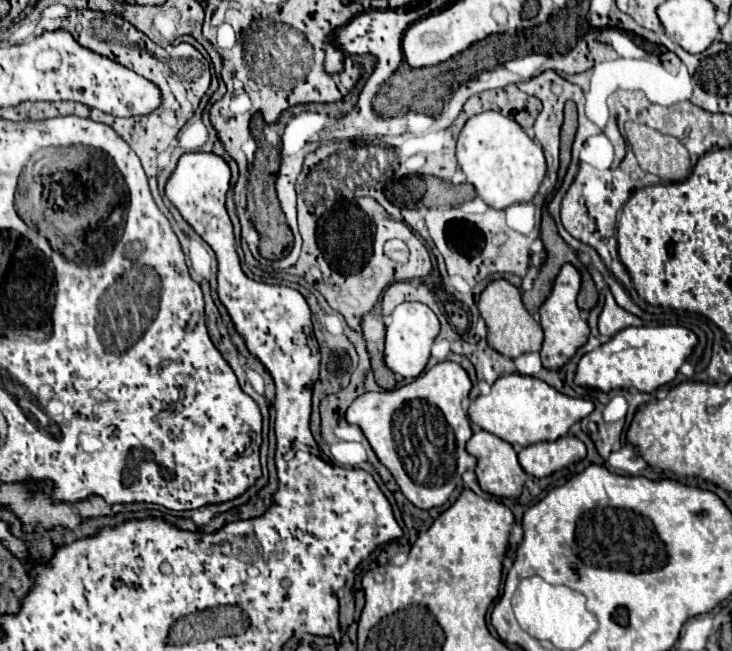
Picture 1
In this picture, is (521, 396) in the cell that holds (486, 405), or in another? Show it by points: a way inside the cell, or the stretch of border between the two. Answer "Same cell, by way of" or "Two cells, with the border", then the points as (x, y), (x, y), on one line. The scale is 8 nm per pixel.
Same cell, by way of (503, 407)

